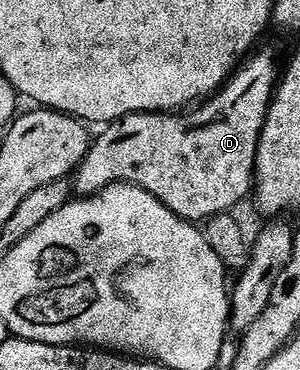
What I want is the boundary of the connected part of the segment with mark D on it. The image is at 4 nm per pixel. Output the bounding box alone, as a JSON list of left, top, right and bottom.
[74,53,282,223]

